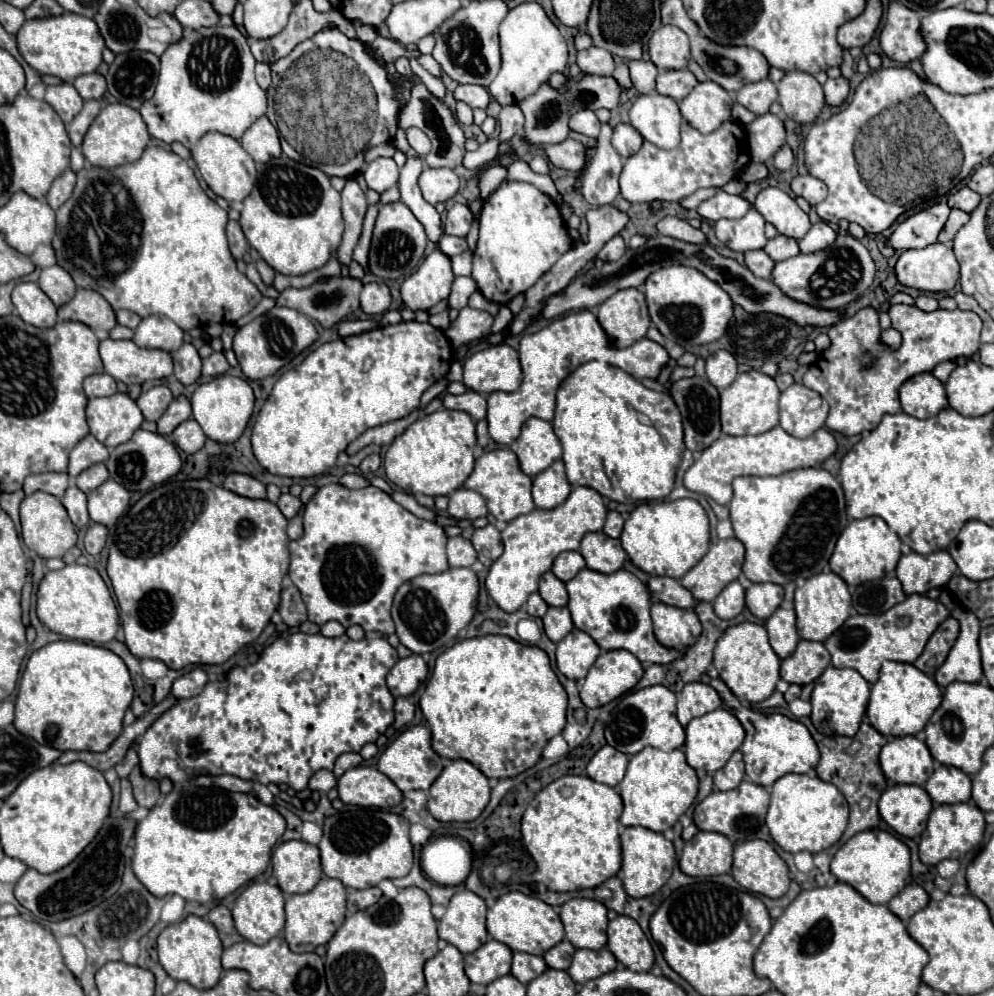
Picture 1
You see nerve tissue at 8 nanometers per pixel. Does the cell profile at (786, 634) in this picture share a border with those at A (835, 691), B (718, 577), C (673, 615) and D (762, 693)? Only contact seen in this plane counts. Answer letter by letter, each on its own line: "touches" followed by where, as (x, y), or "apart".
A: apart
B: apart
C: apart
D: touches (770, 643)

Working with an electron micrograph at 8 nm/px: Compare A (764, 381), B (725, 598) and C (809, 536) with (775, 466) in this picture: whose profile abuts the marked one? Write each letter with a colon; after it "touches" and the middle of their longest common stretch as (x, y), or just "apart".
A: touches (751, 434)
B: apart
C: touches (766, 475)

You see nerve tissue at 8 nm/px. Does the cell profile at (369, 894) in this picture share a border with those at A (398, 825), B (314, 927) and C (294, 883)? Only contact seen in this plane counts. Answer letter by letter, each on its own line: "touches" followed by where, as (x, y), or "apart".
A: touches (361, 889)
B: touches (346, 901)
C: apart

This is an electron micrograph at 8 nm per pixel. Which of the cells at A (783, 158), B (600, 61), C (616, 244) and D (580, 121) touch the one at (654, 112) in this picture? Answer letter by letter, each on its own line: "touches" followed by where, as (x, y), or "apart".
A: apart
B: apart
C: apart
D: apart

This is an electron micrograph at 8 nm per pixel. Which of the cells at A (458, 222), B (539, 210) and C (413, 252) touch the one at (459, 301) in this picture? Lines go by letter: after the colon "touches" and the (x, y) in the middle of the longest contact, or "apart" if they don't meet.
A: apart
B: touches (475, 281)
C: apart

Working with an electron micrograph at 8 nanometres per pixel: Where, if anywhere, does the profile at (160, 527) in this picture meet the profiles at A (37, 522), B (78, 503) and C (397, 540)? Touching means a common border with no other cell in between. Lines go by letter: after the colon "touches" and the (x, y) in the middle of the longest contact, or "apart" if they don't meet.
A: apart
B: apart
C: touches (289, 559)

